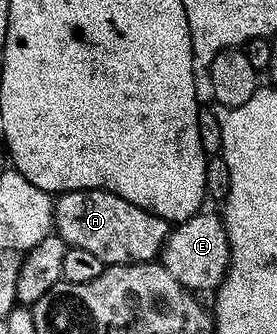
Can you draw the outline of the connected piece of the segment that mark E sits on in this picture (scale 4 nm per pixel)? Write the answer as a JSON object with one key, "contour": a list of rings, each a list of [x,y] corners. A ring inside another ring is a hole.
{"contour":[[[201,211],[189,221],[177,224],[171,230],[162,254],[162,264],[170,271],[170,275],[174,275],[174,279],[188,290],[201,294],[217,292],[232,271],[232,244],[228,229],[219,212],[208,212]]]}

